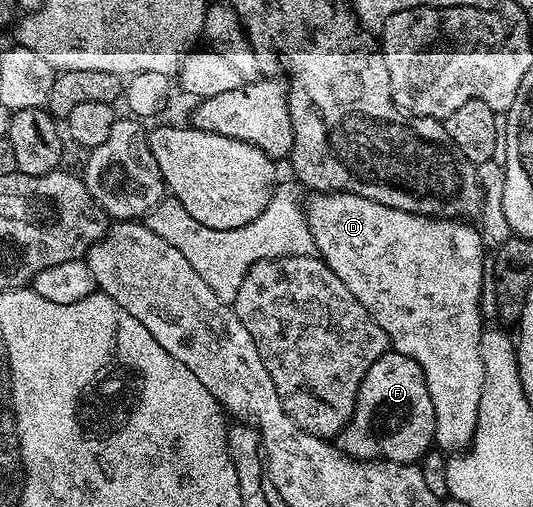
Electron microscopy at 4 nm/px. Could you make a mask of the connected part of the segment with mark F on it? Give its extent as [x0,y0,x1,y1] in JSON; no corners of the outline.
[339,349,435,464]

